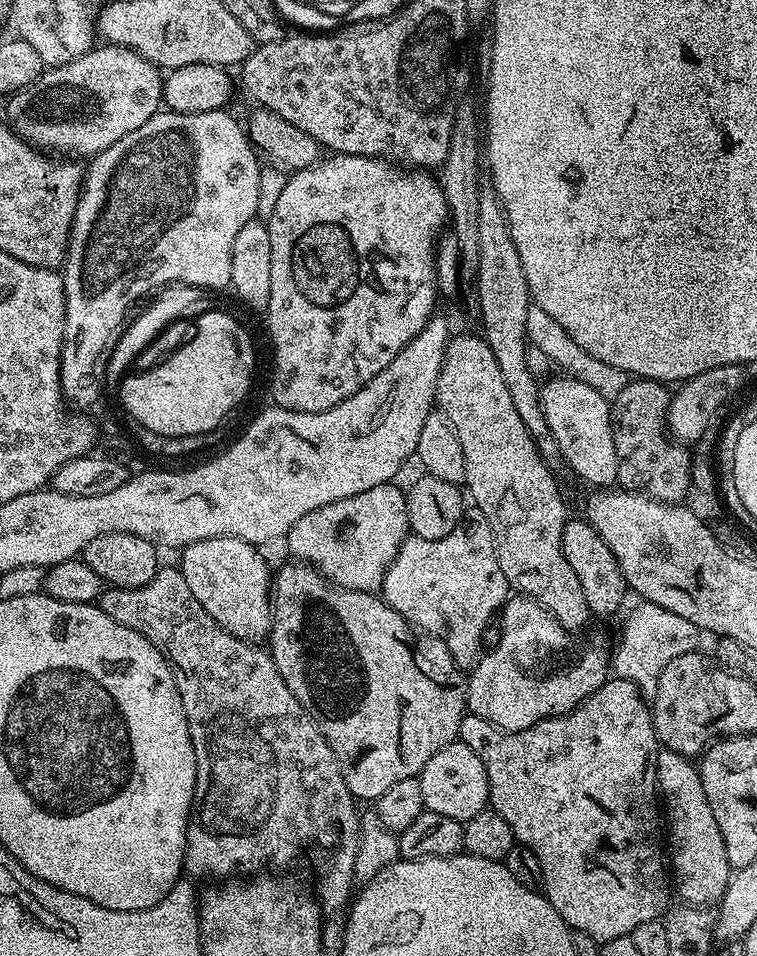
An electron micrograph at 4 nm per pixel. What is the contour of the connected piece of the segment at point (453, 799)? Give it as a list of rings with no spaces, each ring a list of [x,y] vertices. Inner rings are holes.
[[[453,742],[442,746],[442,750],[438,750],[430,762],[426,762],[418,779],[425,809],[434,814],[443,814],[463,822],[489,807],[486,766],[482,766],[482,758],[478,758],[478,754],[474,754],[474,750],[465,744]]]

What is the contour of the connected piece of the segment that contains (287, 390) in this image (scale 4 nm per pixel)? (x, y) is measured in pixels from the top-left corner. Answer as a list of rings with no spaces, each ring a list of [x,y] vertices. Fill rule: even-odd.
[[[329,155],[308,168],[288,176],[274,210],[266,217],[270,230],[270,302],[266,309],[268,332],[276,351],[276,369],[272,372],[272,396],[281,408],[295,412],[321,412],[338,406],[350,394],[362,390],[378,370],[386,370],[394,358],[415,338],[437,311],[436,300],[436,241],[449,223],[448,203],[435,175],[424,170],[405,170],[379,156]]]

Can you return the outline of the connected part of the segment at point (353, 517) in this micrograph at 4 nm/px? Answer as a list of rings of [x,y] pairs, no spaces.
[[[395,483],[362,490],[350,498],[318,506],[310,514],[298,518],[288,531],[286,543],[295,559],[307,562],[329,584],[354,590],[375,593],[384,583],[386,570],[394,562],[402,542],[410,535],[406,514],[406,492]]]

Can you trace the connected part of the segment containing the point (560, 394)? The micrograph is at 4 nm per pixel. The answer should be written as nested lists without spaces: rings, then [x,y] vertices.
[[[556,374],[543,381],[540,405],[546,414],[546,426],[550,426],[554,442],[558,442],[567,471],[592,484],[588,486],[593,489],[611,489],[618,481],[618,454],[614,454],[609,397],[598,394],[598,390],[586,386],[586,382],[578,382],[573,376]]]

